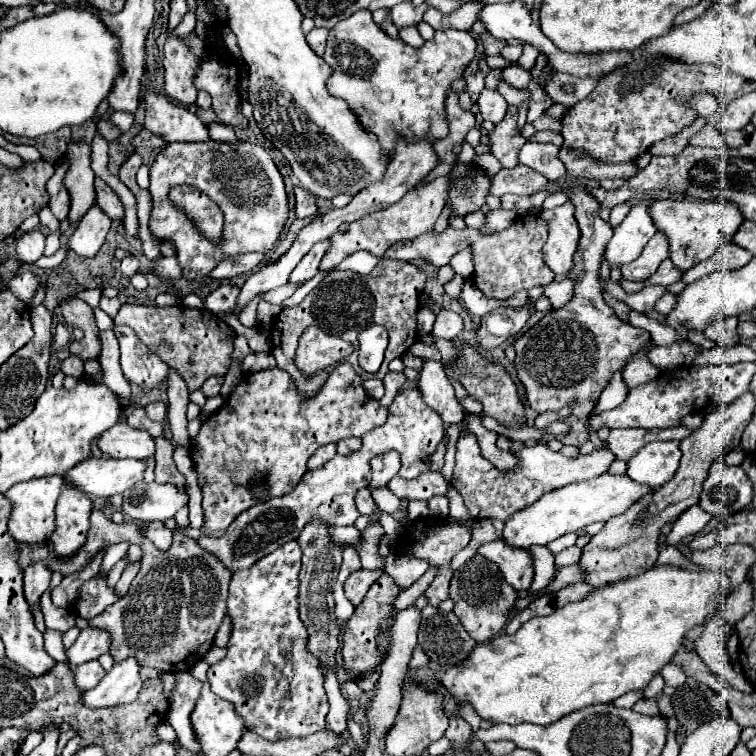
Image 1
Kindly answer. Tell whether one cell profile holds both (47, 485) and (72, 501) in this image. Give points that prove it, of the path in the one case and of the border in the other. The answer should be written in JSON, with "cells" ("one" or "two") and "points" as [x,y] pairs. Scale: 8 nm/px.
{"cells":"two","points":[[49,541],[50,536],[52,536],[52,532],[54,532],[54,530],[56,529],[55,509],[61,492],[61,487],[65,486]]}

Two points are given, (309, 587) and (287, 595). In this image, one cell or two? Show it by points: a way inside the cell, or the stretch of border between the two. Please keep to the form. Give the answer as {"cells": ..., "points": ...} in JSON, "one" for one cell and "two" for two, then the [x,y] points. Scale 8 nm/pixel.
{"cells":"two","points":[[297,540],[303,552],[301,557],[301,570],[299,573],[299,617],[308,631],[307,651],[310,651],[320,661],[319,669]]}

